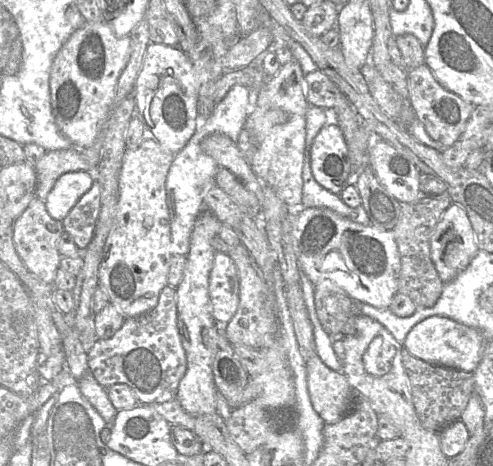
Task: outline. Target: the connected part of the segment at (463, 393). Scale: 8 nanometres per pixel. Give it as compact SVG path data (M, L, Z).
M403 348L402 364L409 379L412 401L421 425L430 431L440 432L460 416L469 398L475 392L472 373L427 363Z

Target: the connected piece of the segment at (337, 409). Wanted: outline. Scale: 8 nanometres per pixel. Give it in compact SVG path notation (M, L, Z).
M314 353L306 360L307 387L313 410L324 423L335 423L346 415L358 398L341 371L327 368Z

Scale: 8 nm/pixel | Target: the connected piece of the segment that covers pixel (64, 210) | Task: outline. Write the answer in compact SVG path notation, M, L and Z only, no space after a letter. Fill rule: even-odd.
M86 171L67 172L61 175L44 200L50 216L62 221L93 184L94 180Z

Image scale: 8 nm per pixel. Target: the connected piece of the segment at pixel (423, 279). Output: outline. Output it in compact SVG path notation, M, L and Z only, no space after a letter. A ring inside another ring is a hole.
M447 192L437 196L421 195L415 202L402 203L402 214L392 229L401 264L397 292L409 296L416 309L434 306L441 296L444 283L430 256L430 239L437 223L452 203Z

